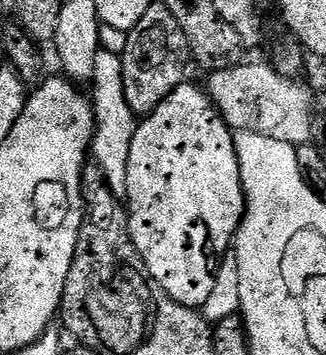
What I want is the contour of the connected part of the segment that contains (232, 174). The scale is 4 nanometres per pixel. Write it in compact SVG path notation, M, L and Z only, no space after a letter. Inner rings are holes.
M190 83L177 86L156 109L146 114L136 124L133 147L130 148L129 153L129 167L127 168L125 208L131 222L131 238L145 263L145 267L151 272L151 278L177 303L198 310L213 292L217 270L221 265L220 259L225 258L232 248L235 235L239 231L239 224L242 223L243 215L247 211L247 196L243 194L242 171L239 166L238 153L235 150L235 133L228 125L227 120L219 113L219 109L211 100L211 94L206 88L200 87L198 89L197 86L190 85Z

